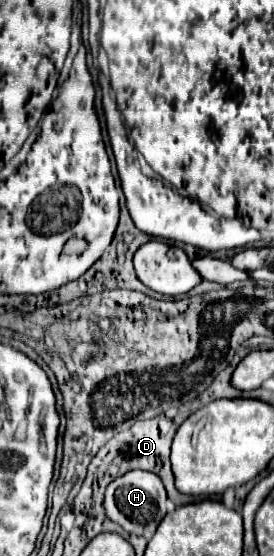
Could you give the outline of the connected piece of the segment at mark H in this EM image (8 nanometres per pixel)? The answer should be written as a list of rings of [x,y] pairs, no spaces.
[[[131,470],[119,478],[115,478],[105,492],[105,514],[109,520],[113,520],[115,524],[119,524],[125,532],[135,534],[135,536],[143,536],[143,538],[151,538],[151,534],[157,530],[159,522],[165,518],[167,514],[167,492],[161,484],[161,478],[153,472],[147,470]]]

